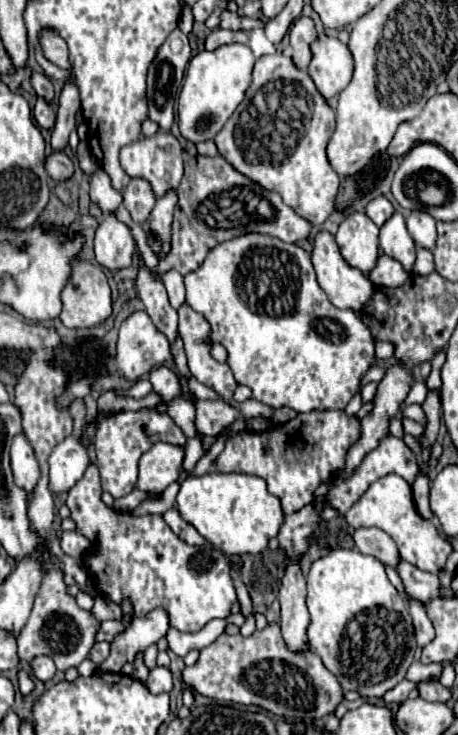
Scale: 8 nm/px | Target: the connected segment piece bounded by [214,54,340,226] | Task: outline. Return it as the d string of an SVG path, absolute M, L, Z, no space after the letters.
M272 54L258 58L252 72L252 84L246 92L244 102L224 124L222 132L214 136L214 142L218 154L226 158L238 172L242 172L246 178L254 180L262 188L278 192L284 204L288 204L298 216L314 226L320 226L334 212L334 198L340 186L340 178L326 158L326 144L334 132L334 126L334 112L324 96L316 90L310 74L298 70L292 58Z

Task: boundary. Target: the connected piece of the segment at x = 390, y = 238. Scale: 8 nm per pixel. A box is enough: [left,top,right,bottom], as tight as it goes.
[380,212,416,272]

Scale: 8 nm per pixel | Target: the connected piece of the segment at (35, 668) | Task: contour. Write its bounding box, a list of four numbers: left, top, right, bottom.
[30,656,56,682]

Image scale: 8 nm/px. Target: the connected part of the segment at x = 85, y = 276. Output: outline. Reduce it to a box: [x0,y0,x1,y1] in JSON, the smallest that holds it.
[60,260,112,328]

